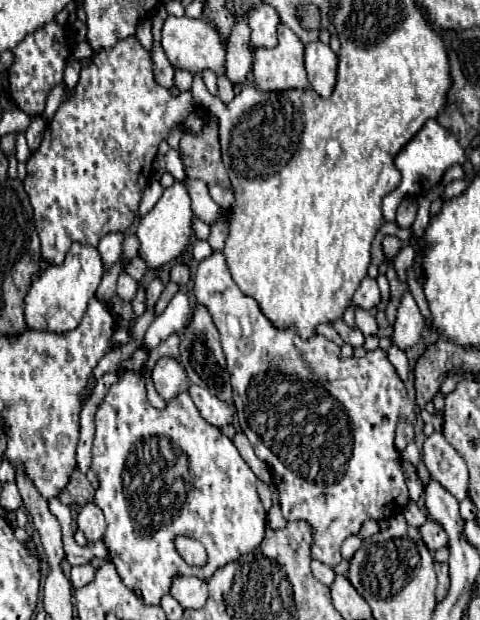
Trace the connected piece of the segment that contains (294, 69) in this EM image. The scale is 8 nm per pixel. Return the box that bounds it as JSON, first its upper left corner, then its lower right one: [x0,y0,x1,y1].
[253,24,307,92]

